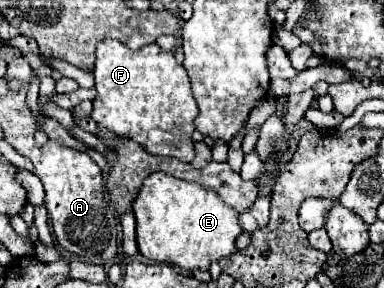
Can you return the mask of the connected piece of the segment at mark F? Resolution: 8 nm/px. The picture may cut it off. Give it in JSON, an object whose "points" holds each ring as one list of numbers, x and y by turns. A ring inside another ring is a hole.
{"points":[[109,38,109,42,97,46,93,76,97,98,93,100,91,118,99,126,117,136,135,140,151,154,173,156,181,162,191,162,195,158,191,134,199,110,191,94,187,70,175,62,173,52,163,50,157,44,129,50,125,44]]}

